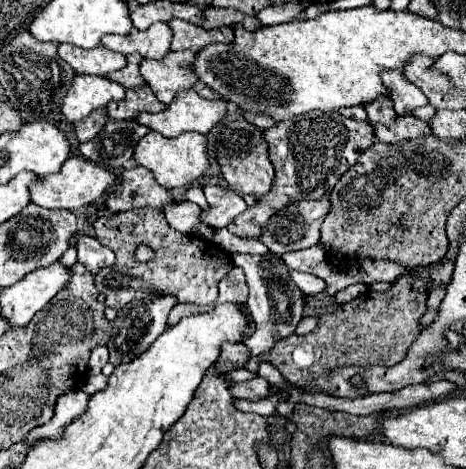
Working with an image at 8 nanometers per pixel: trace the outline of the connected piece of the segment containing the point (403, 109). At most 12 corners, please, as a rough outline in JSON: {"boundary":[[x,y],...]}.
{"boundary":[[400,70],[384,72],[382,82],[398,116],[430,104]]}

